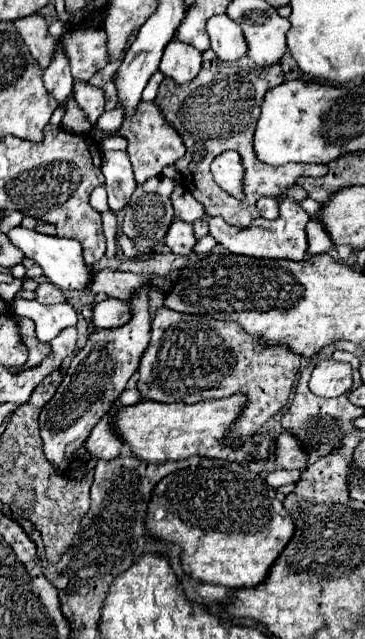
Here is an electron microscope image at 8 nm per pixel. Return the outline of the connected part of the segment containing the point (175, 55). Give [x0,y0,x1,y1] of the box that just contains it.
[159,40,201,84]

